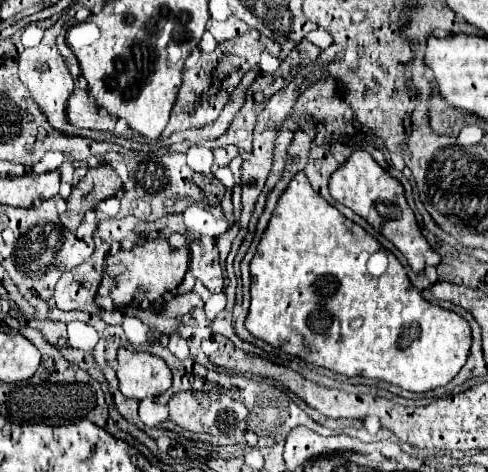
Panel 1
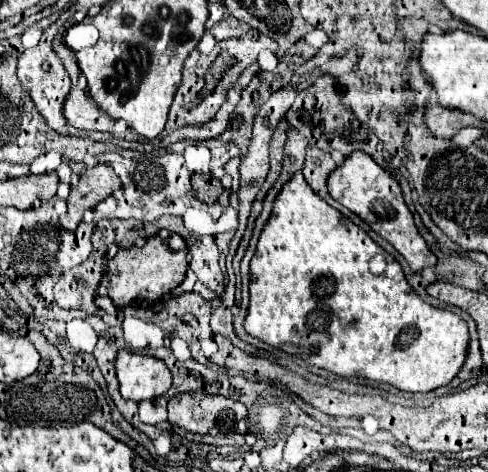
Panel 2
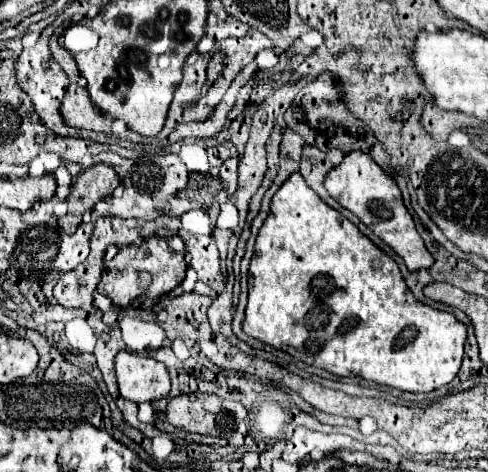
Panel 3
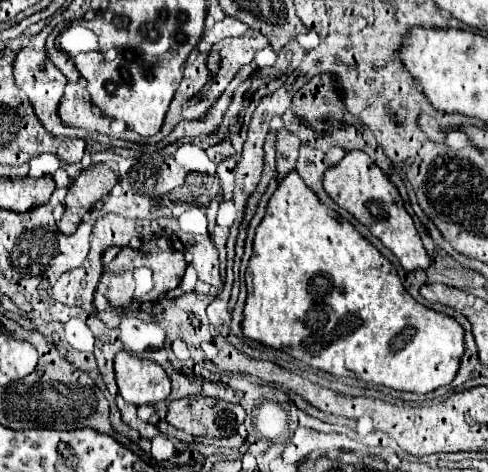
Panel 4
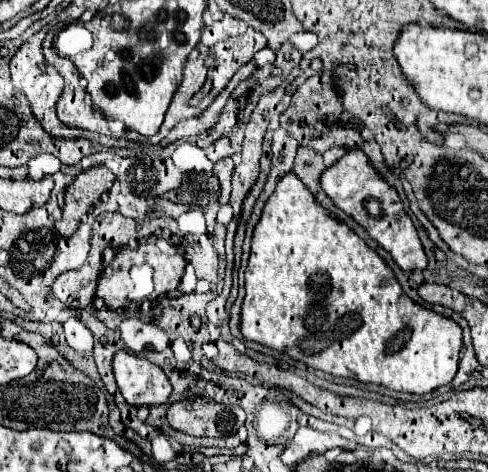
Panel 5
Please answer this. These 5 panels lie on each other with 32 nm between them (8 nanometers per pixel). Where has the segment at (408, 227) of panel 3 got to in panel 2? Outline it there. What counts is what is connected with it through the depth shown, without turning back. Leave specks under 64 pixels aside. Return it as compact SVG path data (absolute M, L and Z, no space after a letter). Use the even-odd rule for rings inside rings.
M352 152L336 170L330 172L326 184L330 196L348 210L352 210L356 216L360 216L386 242L390 242L404 256L412 272L420 272L422 268L436 264L436 256L430 252L424 238L414 226L414 218L404 204L402 190L396 178L384 172L366 152Z

